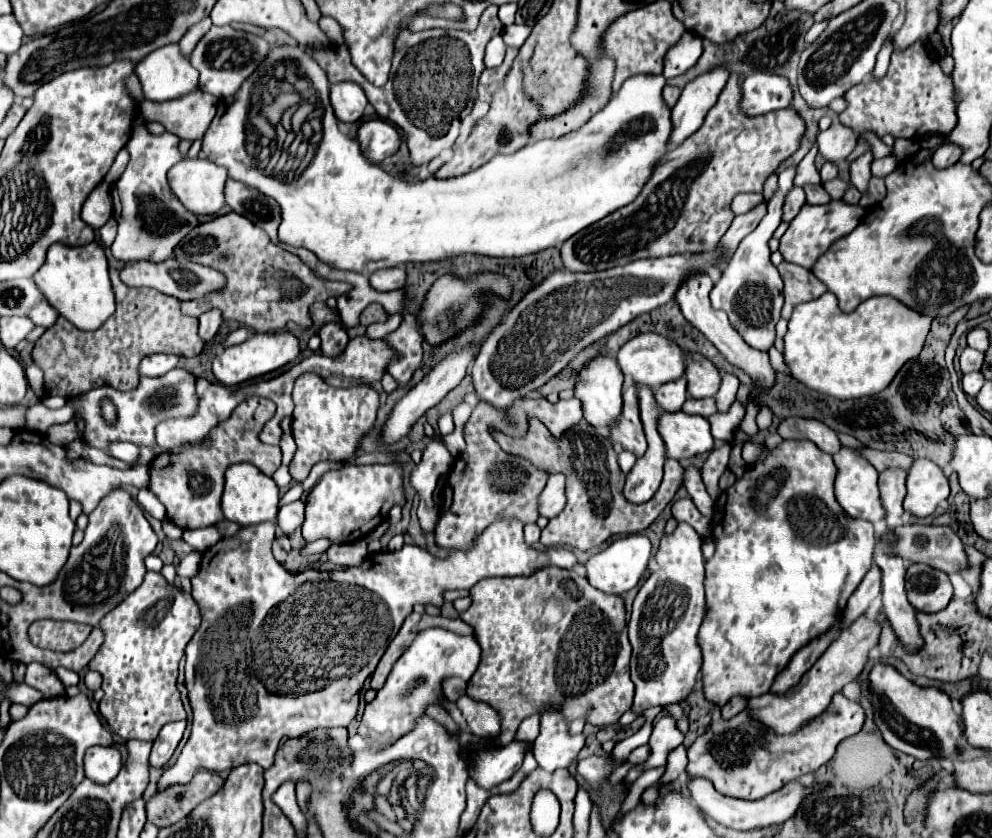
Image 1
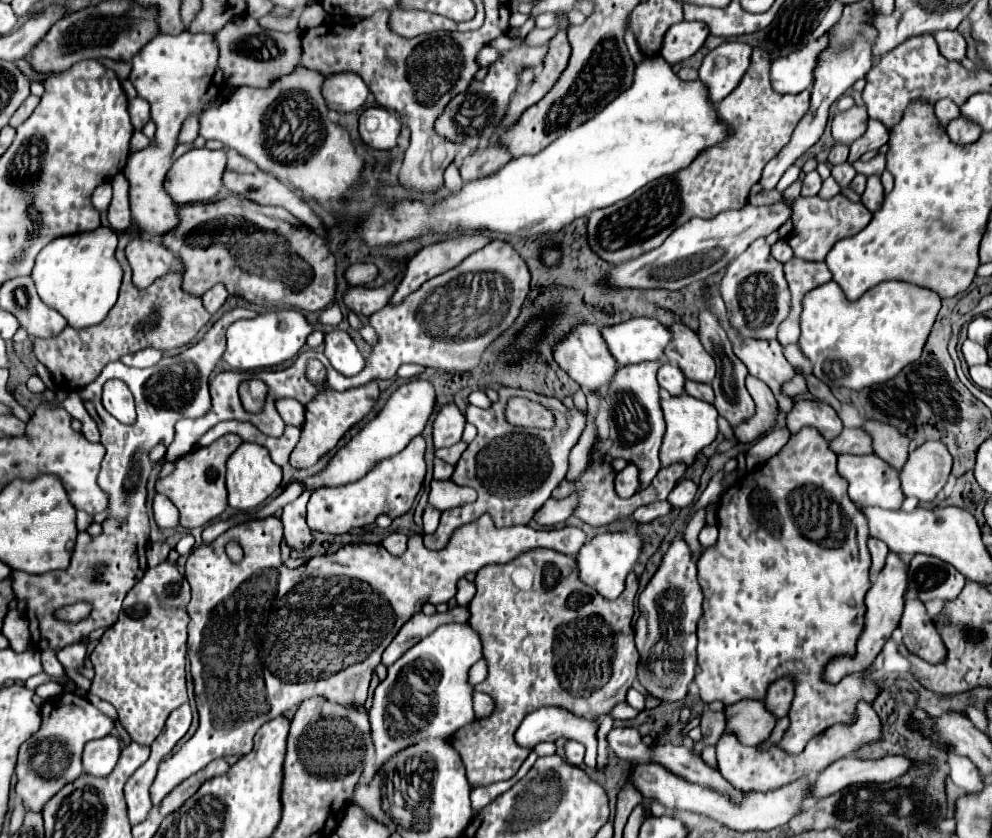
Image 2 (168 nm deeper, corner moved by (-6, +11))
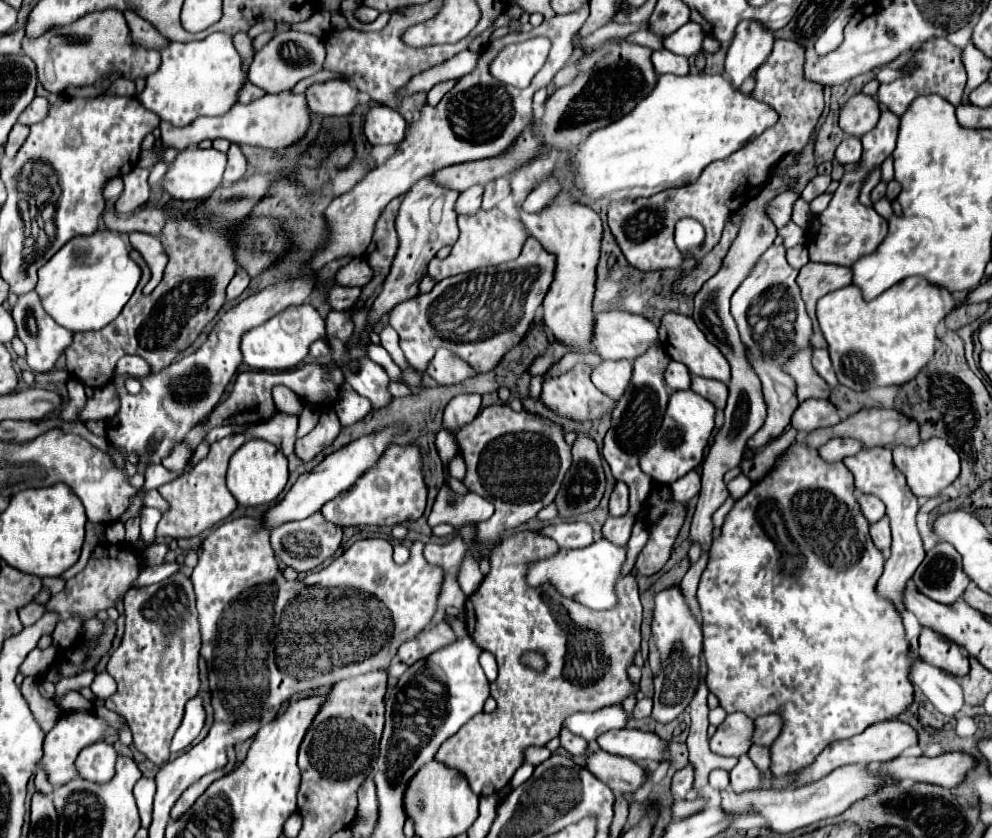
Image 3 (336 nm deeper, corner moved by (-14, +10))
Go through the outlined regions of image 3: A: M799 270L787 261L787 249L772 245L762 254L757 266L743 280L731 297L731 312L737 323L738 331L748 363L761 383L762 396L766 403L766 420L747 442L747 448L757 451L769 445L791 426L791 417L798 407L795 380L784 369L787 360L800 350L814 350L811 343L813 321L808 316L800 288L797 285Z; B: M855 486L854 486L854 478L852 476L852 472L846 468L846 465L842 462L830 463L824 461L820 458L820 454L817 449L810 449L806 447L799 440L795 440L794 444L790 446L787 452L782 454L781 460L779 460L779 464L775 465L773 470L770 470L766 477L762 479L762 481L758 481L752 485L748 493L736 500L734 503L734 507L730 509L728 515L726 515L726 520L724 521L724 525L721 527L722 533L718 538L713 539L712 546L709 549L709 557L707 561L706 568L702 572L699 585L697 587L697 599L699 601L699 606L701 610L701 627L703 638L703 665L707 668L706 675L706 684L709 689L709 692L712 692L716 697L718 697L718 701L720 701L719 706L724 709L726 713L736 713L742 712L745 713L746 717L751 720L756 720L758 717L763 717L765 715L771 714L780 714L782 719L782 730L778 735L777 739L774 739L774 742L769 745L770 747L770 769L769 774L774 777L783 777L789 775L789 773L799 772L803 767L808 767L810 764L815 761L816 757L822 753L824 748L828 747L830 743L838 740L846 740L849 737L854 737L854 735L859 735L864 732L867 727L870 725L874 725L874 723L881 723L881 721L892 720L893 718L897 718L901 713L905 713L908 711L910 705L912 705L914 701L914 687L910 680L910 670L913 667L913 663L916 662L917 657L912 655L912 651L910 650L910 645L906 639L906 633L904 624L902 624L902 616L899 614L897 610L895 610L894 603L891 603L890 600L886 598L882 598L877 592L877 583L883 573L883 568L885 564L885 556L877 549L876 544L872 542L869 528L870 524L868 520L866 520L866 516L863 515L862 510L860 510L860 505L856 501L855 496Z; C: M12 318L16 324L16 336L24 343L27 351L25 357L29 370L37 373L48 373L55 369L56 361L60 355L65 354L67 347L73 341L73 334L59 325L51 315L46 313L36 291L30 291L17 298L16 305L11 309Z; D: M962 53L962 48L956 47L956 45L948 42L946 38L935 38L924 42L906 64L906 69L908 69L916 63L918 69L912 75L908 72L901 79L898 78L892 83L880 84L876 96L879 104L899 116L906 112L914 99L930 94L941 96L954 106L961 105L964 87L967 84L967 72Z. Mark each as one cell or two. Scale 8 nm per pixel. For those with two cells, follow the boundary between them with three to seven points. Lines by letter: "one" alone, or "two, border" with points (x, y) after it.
A: one
B: one
C: one
D: one

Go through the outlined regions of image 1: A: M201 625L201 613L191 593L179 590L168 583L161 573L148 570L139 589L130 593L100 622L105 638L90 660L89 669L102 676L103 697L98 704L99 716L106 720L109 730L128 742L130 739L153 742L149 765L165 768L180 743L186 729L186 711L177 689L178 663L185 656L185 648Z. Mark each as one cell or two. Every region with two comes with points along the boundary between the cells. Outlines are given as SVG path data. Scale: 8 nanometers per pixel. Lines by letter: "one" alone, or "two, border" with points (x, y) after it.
A: two, border (185, 720), (180, 719), (167, 722), (161, 727), (153, 741)

